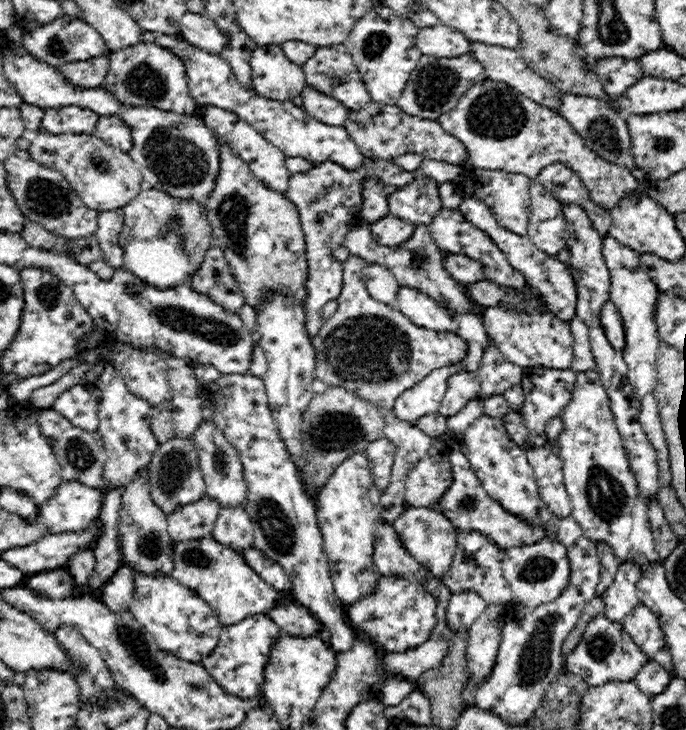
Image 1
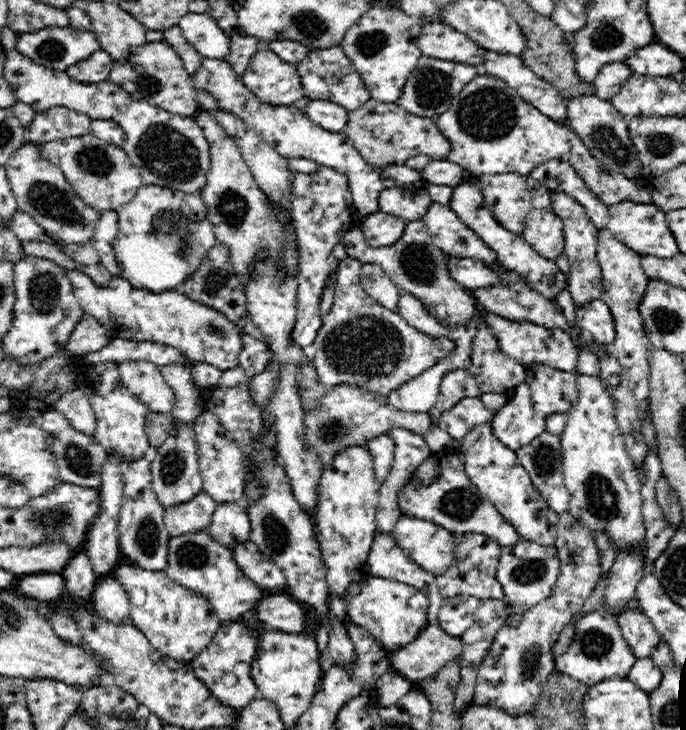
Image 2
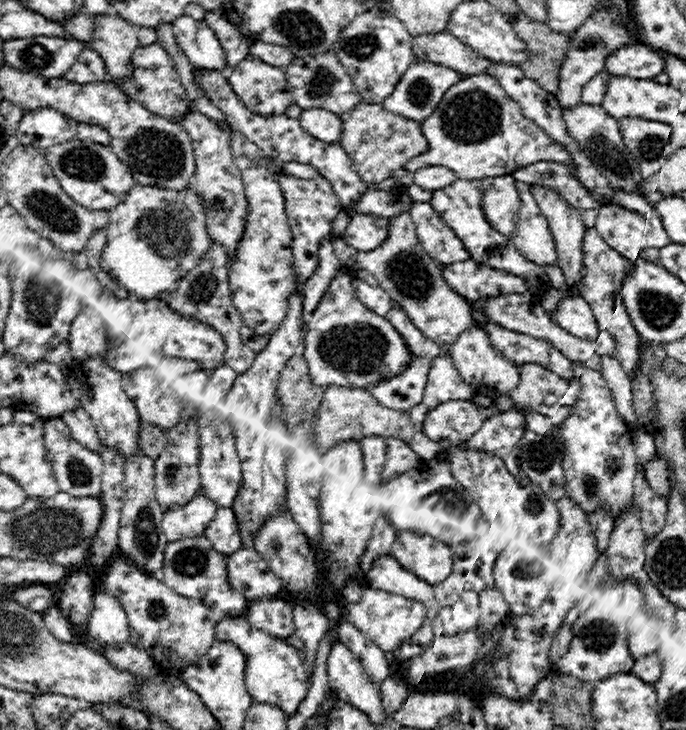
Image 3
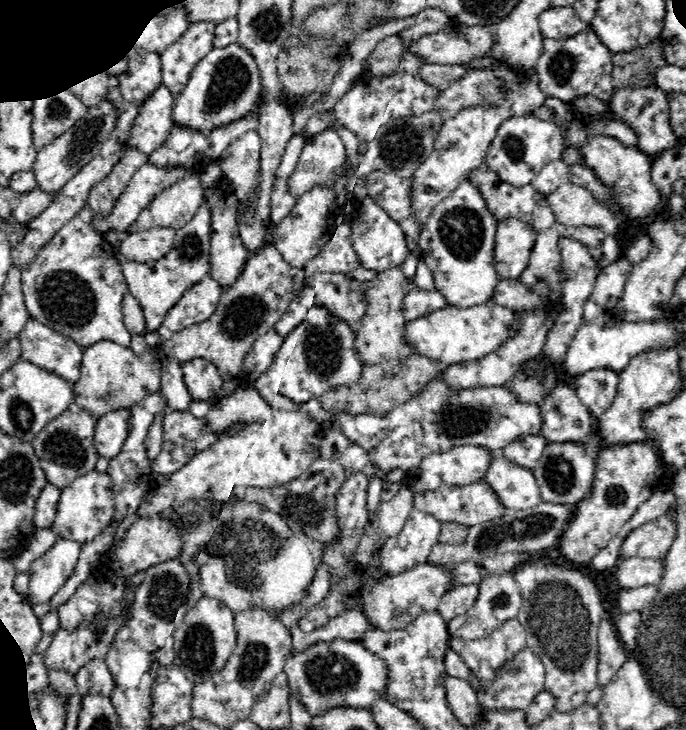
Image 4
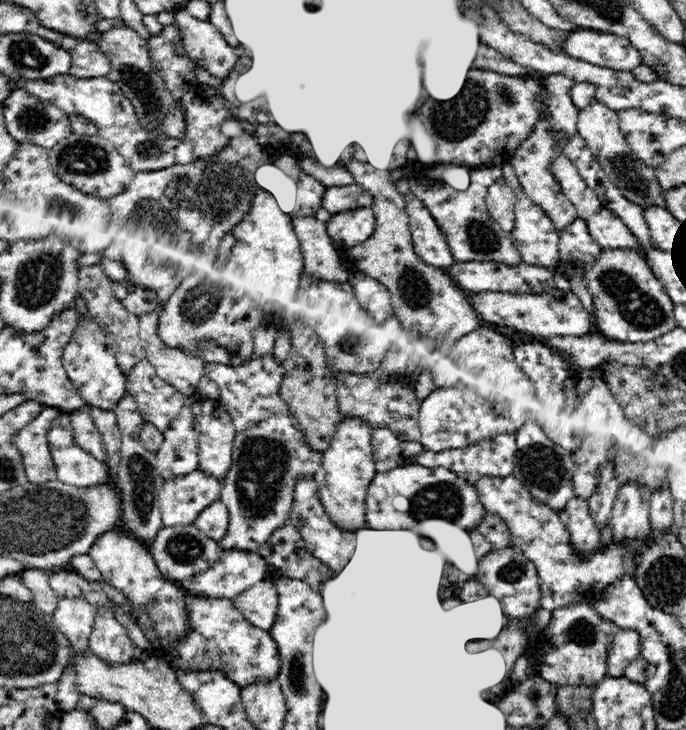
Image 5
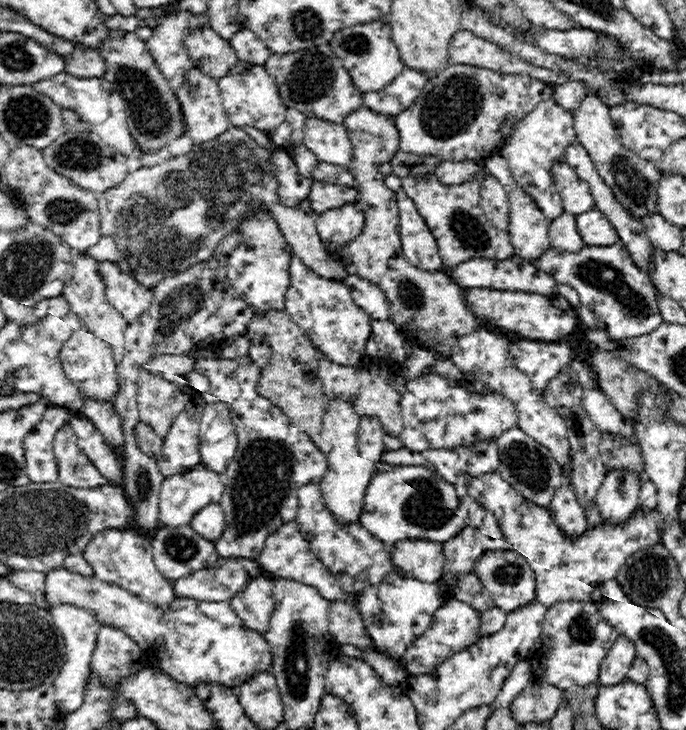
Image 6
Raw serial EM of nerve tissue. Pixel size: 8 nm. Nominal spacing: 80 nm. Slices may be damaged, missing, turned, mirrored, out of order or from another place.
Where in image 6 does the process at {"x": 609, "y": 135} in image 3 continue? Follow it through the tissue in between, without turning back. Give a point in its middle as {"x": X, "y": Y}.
{"x": 634, "y": 182}

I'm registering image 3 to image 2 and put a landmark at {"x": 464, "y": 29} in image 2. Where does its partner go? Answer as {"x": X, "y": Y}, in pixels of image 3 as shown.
{"x": 456, "y": 32}

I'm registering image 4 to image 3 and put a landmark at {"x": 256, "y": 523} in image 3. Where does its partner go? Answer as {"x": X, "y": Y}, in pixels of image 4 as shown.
{"x": 510, "y": 414}

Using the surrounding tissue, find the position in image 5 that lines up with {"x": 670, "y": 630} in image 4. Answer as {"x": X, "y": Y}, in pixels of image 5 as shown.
{"x": 14, "y": 629}

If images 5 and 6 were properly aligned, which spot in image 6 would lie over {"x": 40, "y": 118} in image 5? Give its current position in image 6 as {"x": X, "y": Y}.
{"x": 36, "y": 116}

